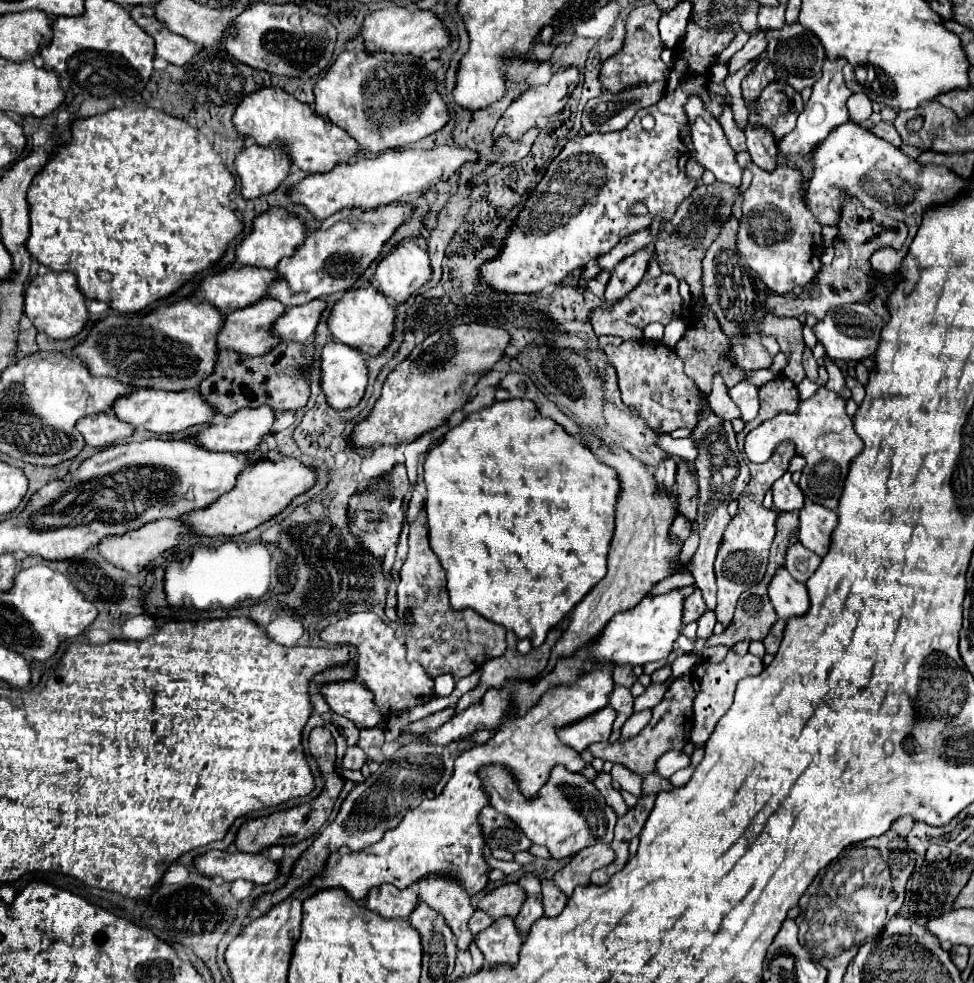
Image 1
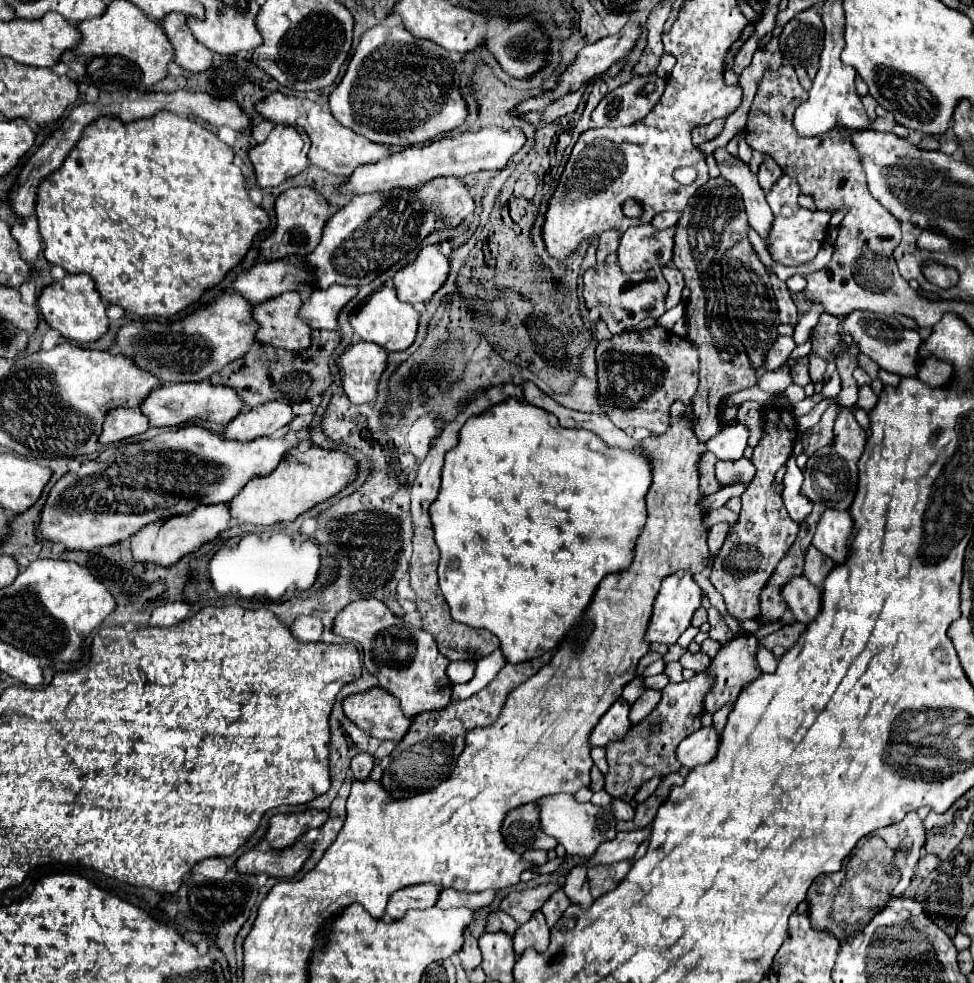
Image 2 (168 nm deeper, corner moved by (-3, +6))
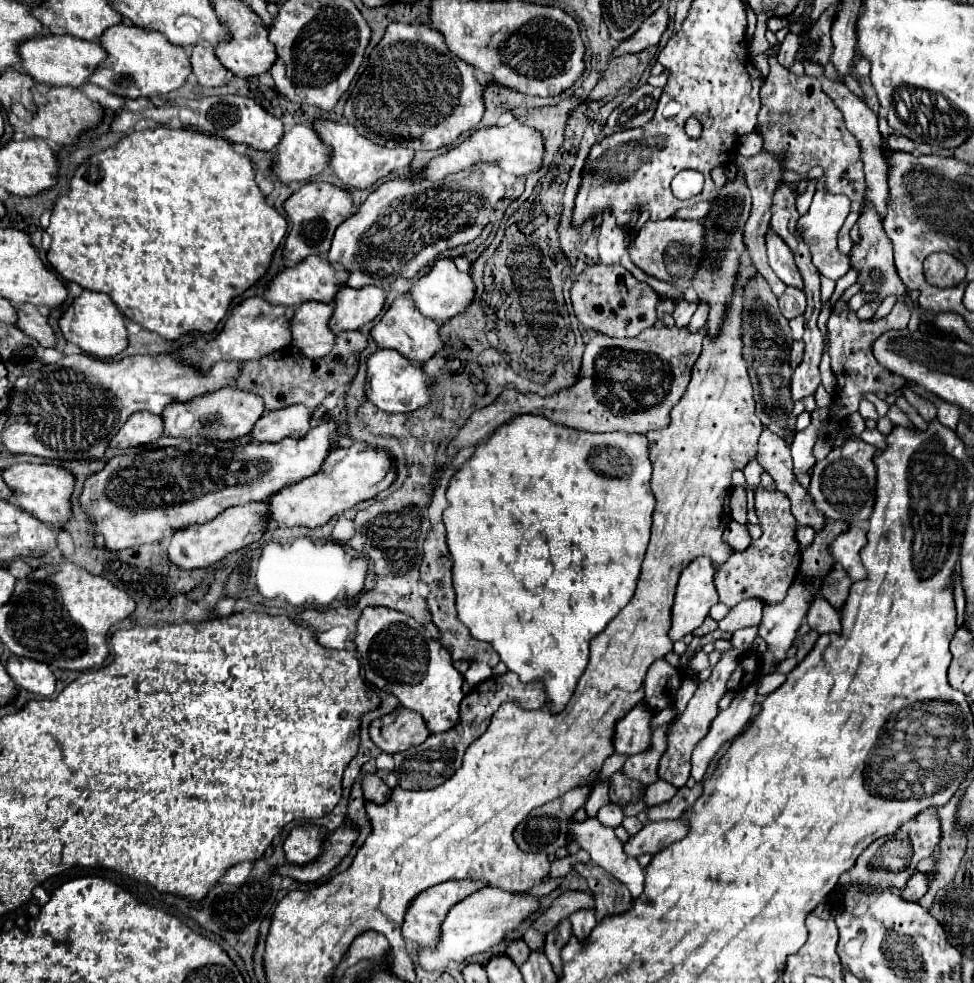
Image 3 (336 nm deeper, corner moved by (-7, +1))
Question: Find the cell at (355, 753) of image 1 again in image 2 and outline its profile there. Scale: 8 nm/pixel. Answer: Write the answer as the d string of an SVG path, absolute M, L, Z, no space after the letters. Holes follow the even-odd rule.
M359 753L351 761L351 771L353 771L353 777L357 781L367 781L371 771L373 771L373 767L375 767L375 759L369 753Z

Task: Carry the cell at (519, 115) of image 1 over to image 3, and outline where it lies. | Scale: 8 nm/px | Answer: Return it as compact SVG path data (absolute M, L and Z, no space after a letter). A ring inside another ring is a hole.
M663 4L659 10L655 10L655 14L651 14L651 18L647 18L643 22L643 26L631 36L631 40L627 42L621 42L613 52L611 52L611 58L617 58L617 56L623 56L623 54L637 54L649 46L657 46L659 40L661 40L661 34L665 32L667 28L667 22L669 22L669 16L667 16L667 6Z

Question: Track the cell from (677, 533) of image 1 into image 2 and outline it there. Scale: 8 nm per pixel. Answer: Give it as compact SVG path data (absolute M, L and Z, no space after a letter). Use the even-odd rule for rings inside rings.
M737 483L737 485L731 485L731 487L723 487L723 489L719 489L717 493L707 495L707 497L703 499L703 505L705 505L707 509L711 509L713 505L715 505L715 509L719 509L719 507L723 507L731 497L741 495L745 489L747 489L745 483Z

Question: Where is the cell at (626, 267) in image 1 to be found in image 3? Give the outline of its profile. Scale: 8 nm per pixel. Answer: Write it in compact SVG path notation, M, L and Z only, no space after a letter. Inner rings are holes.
M649 220L643 224L643 228L635 234L635 238L629 242L627 252L637 268L641 268L645 274L655 276L665 282L673 282L679 286L687 286L693 278L693 272L699 264L703 248L703 232L699 220Z

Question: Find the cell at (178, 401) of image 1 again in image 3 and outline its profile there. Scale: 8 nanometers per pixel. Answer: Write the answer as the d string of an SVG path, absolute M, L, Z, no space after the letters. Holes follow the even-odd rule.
M219 388L215 392L207 392L203 396L197 396L189 402L171 402L165 406L161 418L163 418L163 432L165 436L201 436L209 440L235 440L241 436L247 436L255 422L263 416L263 400L253 392L243 392L237 388Z

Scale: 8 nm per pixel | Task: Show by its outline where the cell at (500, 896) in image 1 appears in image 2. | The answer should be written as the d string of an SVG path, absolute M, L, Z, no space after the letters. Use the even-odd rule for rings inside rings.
M547 883L547 885L539 885L533 889L525 889L525 891L515 891L511 895L507 895L501 903L501 909L505 913L509 913L517 923L525 923L531 919L531 915L535 911L539 911L543 907L543 903L559 889L559 885Z

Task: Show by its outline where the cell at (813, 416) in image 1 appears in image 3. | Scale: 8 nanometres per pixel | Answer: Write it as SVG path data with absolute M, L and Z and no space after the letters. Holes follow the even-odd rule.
M849 438L843 446L833 448L825 460L815 462L807 492L813 498L815 508L823 512L827 520L843 520L851 524L869 520L875 504L875 466L871 462L875 452L875 446Z

